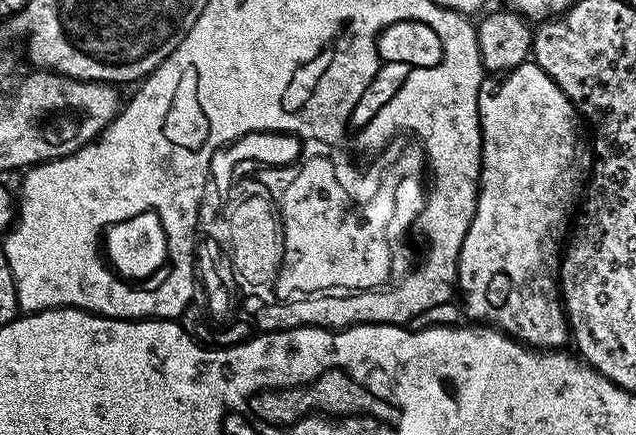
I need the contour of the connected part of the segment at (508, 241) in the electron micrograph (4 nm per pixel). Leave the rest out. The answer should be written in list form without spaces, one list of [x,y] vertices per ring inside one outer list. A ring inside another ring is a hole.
[[[534,60],[524,61],[506,75],[488,76],[479,88],[483,169],[479,173],[479,198],[473,223],[467,225],[465,243],[461,243],[459,252],[457,289],[463,292],[463,309],[475,320],[472,322],[494,327],[540,351],[562,350],[569,341],[567,311],[559,287],[561,246],[593,164],[592,146],[585,133],[583,138],[579,125],[577,107]]]

